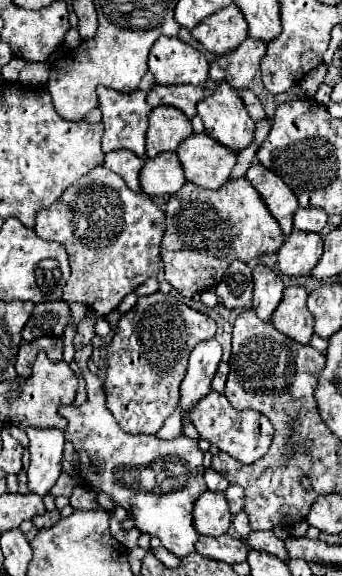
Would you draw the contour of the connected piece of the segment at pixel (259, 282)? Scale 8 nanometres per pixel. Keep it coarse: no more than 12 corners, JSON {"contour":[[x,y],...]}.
{"contour":[[269,266],[253,268],[253,310],[265,322],[283,298]]}

